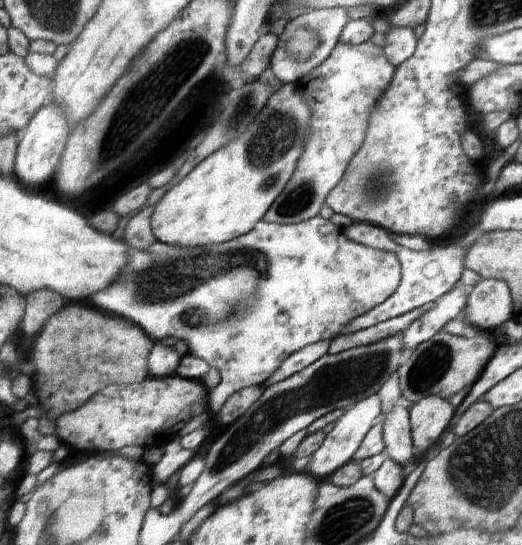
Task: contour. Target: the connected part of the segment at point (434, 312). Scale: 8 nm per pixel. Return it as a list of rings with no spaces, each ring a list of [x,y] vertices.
[[[457,284],[448,294],[444,294],[402,332],[404,351],[414,351],[421,343],[438,333],[448,321],[460,317],[466,307],[469,289]]]

